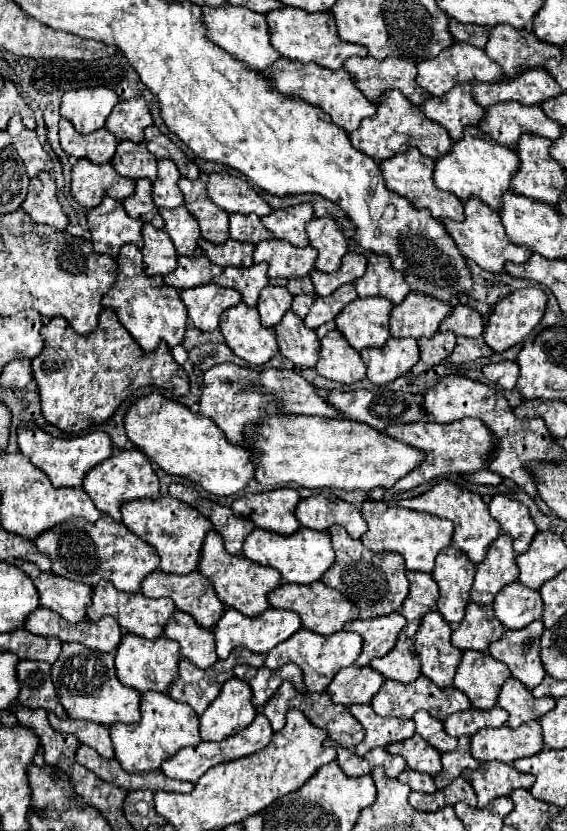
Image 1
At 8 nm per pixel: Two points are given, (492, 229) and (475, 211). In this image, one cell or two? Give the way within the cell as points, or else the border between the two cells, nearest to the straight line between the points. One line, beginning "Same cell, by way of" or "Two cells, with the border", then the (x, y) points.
Same cell, by way of (482, 219)

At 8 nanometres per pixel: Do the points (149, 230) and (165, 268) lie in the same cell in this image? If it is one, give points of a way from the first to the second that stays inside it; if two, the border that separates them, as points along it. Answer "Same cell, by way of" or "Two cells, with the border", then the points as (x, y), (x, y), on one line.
Same cell, by way of (148, 241)

